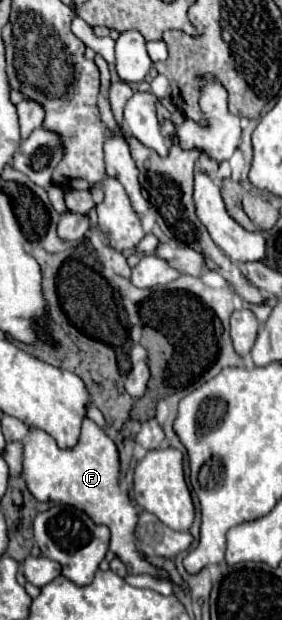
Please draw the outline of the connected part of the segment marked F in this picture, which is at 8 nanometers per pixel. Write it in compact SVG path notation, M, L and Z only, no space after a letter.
M90 418L82 424L82 436L76 448L60 450L52 436L38 428L30 428L30 440L24 442L24 472L22 478L28 484L32 496L40 502L60 500L82 512L86 512L94 524L110 528L110 550L124 562L128 574L150 574L158 578L158 568L150 564L138 550L134 528L140 518L140 508L132 504L126 492L120 488L120 454L116 444L98 428Z

